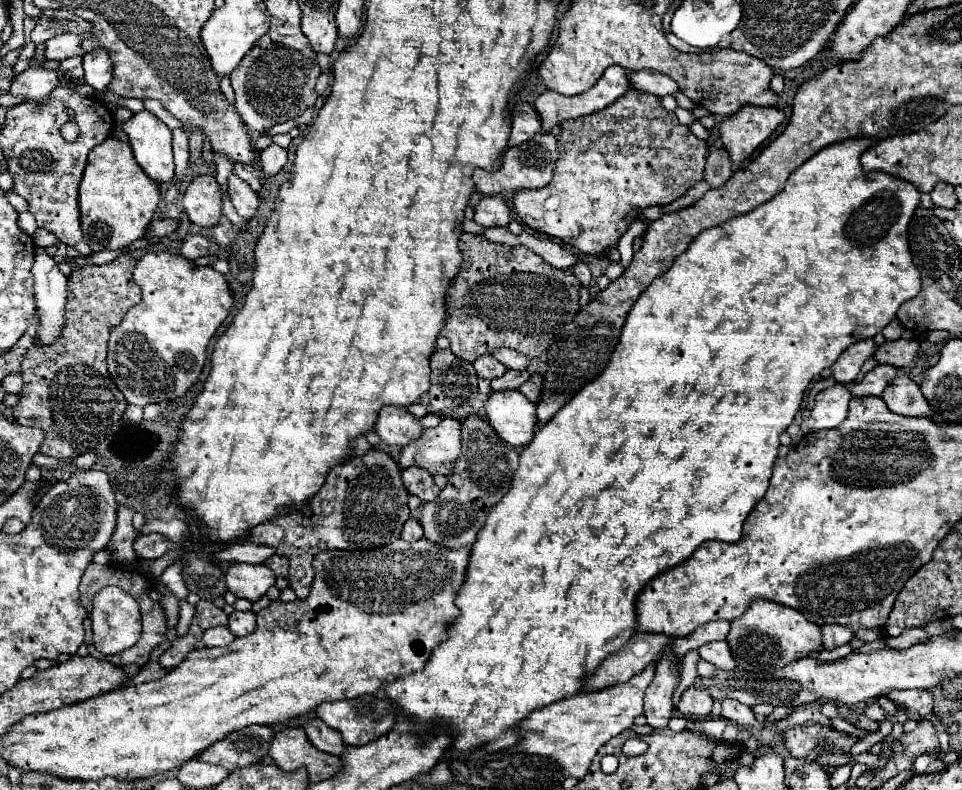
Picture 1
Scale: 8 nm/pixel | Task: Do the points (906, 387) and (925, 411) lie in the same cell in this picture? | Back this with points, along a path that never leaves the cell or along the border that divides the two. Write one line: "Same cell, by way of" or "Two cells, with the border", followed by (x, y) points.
Same cell, by way of (920, 398)

